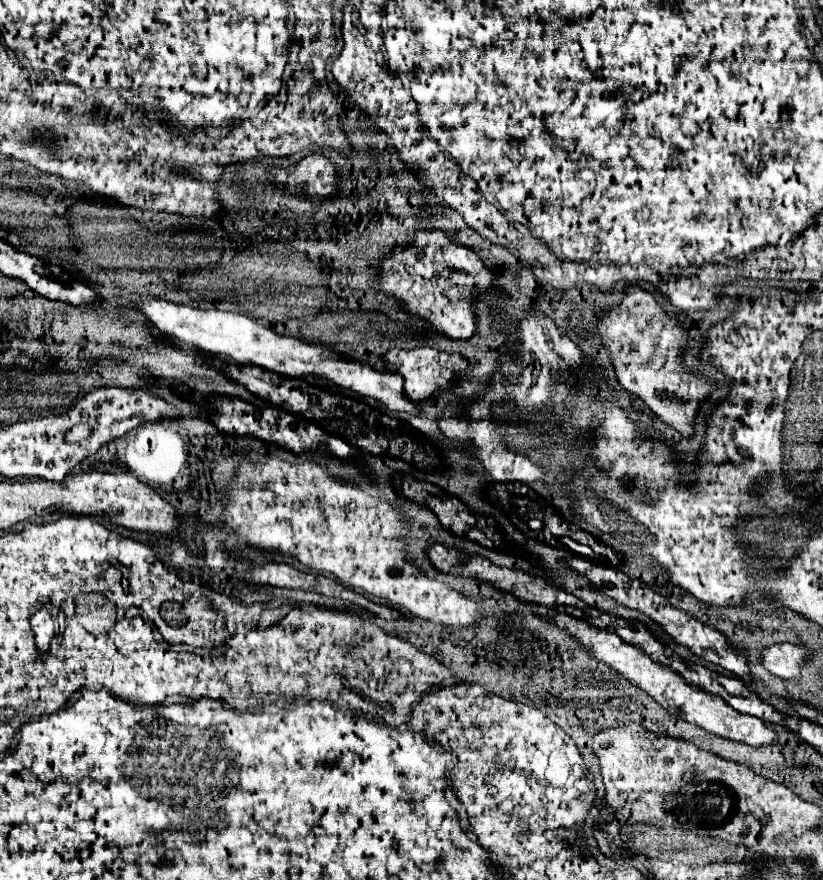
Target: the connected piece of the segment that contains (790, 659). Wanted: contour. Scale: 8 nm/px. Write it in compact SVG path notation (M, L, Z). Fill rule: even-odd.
M773 644L761 650L761 666L767 668L771 674L797 680L799 678L799 666L803 664L807 656L807 650L795 644Z

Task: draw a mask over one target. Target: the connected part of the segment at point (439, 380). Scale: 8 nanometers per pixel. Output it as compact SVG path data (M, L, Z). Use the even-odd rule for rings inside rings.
M391 348L385 352L383 360L385 360L385 368L389 372L403 376L403 392L409 400L415 400L415 402L429 398L437 388L445 388L445 384L453 376L453 372L465 368L465 360L459 354L439 352L435 348L415 348L415 350Z

